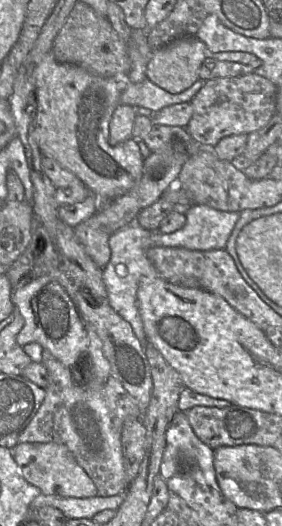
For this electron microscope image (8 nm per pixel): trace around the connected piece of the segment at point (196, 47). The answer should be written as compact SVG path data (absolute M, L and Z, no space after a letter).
M196 36L178 38L154 52L146 77L169 93L181 93L199 79L200 67L208 55L207 46Z

